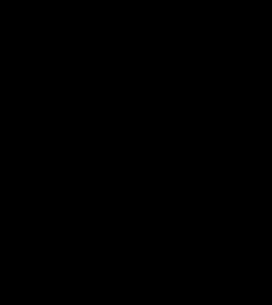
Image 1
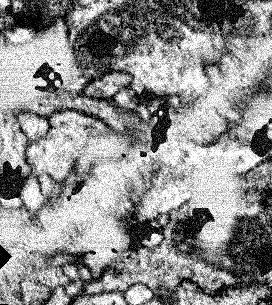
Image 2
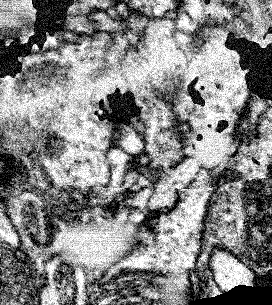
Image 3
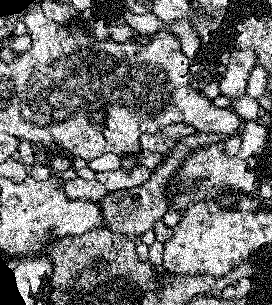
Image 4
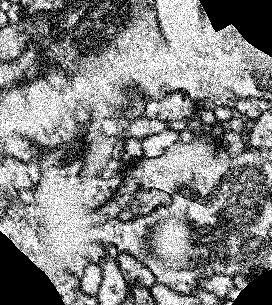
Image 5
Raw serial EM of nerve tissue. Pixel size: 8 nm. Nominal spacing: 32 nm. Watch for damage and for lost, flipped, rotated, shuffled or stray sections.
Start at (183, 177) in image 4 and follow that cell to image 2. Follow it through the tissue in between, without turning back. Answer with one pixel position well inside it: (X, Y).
(68, 131)

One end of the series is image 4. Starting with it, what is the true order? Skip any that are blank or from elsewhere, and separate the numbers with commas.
4, 5, 3, 2

